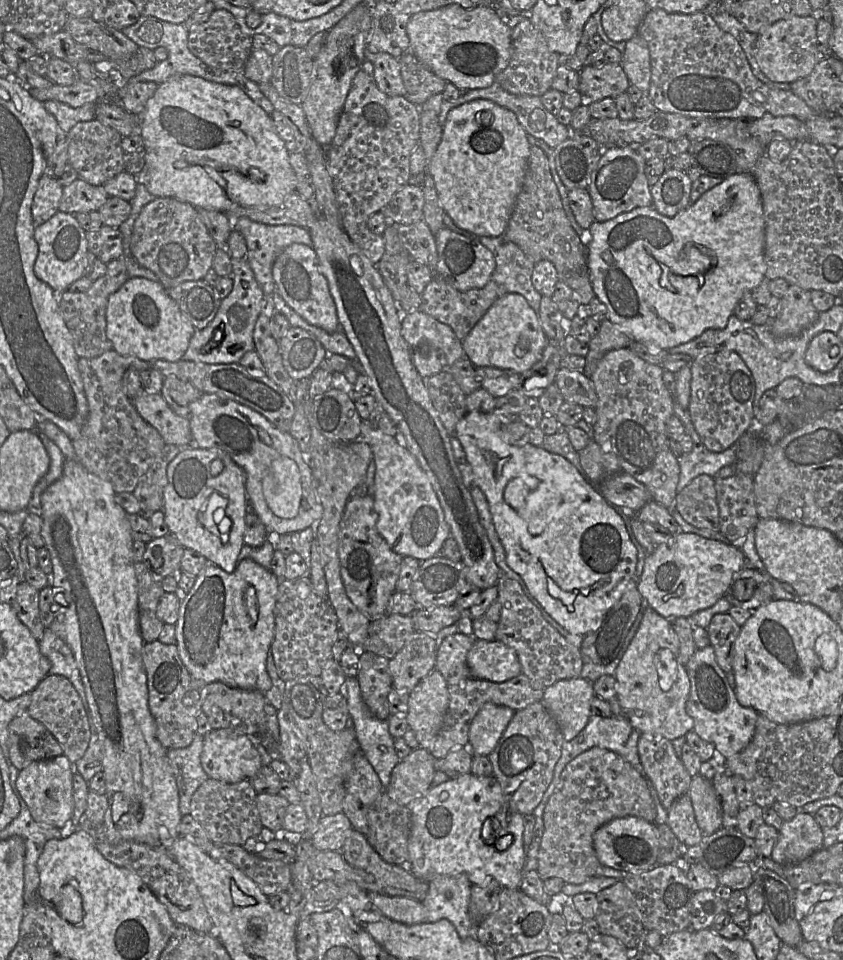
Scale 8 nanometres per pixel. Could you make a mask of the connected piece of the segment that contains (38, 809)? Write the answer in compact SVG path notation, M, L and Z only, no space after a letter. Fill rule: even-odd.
M61 755L51 760L32 762L19 772L16 786L35 821L46 826L60 828L71 819L74 769L69 759L65 755Z

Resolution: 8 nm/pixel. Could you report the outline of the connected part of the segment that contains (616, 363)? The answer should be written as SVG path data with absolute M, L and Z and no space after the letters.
M629 347L607 352L590 375L598 397L592 440L614 454L621 472L643 484L652 499L671 513L676 506L680 465L670 450L666 431L666 423L674 415L675 400L663 381L663 373L661 365L646 362Z

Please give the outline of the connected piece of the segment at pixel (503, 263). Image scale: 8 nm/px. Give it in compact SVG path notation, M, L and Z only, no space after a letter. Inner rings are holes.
M504 234L497 237L480 236L479 240L495 258L496 267L491 279L506 293L521 294L539 316L542 295L532 284L535 265L532 258Z

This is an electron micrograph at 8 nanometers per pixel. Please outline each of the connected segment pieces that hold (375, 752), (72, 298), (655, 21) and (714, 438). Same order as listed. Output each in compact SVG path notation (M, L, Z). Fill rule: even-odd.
M347 677L339 693L347 698L349 714L352 718L352 728L355 730L360 751L364 753L386 791L392 770L400 761L394 748L394 738L389 733L388 723L376 718L364 703L357 678Z
M122 258L107 264L104 276L94 281L86 292L58 294L59 309L72 339L75 353L79 358L96 358L112 349L106 335L106 308L109 297L128 280L126 265Z
M650 9L639 26L638 34L646 41L650 53L651 79L647 95L657 111L692 118L741 120L757 119L764 115L792 116L804 122L818 114L790 90L770 88L759 81L753 75L738 41L719 28L710 12L681 14Z
M734 351L708 354L691 363L689 413L704 446L723 452L751 428L754 420L755 380L741 356Z

